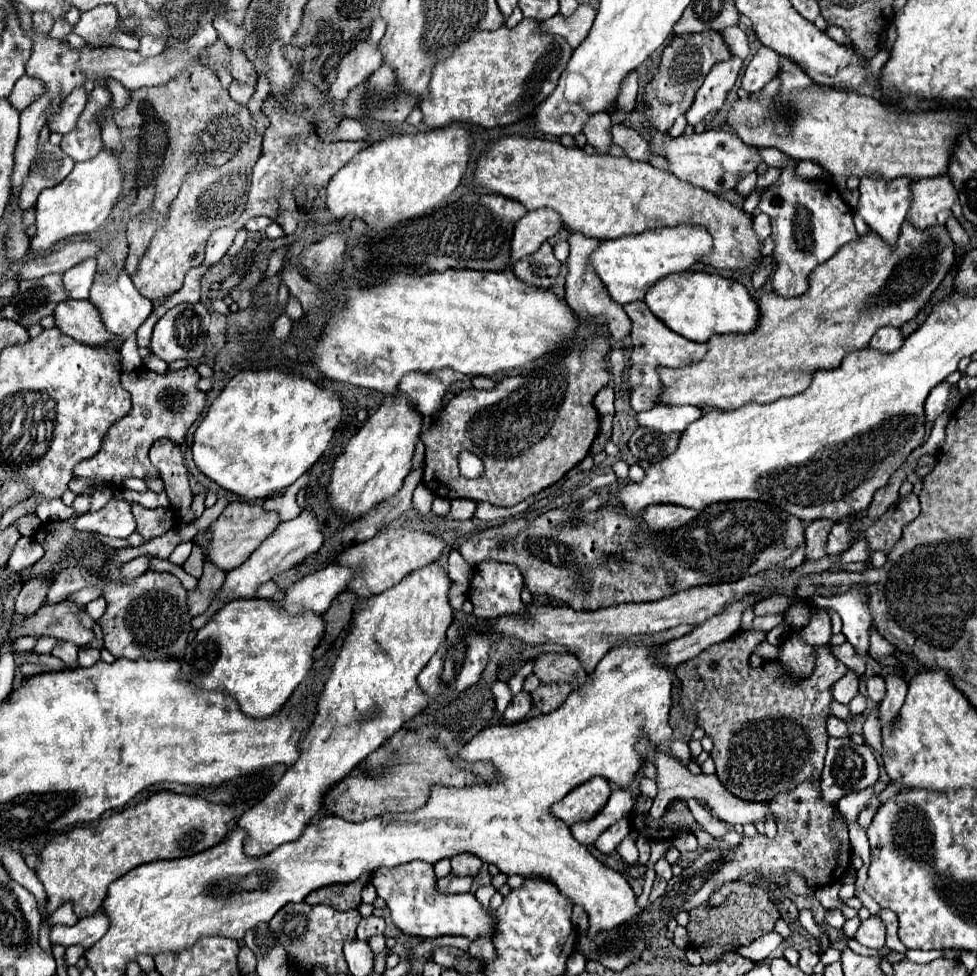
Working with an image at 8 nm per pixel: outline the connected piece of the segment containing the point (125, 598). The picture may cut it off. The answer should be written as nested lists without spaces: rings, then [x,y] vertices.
[[[146,571],[130,583],[110,581],[102,597],[108,601],[108,609],[100,625],[104,631],[104,645],[114,657],[176,659],[184,653],[192,631],[192,617],[188,613],[188,591],[174,575],[166,575],[166,571]]]

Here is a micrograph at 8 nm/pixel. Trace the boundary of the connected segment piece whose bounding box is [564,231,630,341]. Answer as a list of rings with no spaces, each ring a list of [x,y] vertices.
[[[574,231],[574,233],[568,237],[568,243],[570,243],[570,257],[568,257],[568,275],[566,275],[566,295],[564,295],[564,301],[572,307],[572,311],[574,311],[576,315],[592,317],[594,321],[608,325],[610,335],[612,335],[616,341],[624,339],[624,337],[630,333],[628,315],[624,313],[624,309],[622,309],[620,305],[616,305],[616,303],[608,297],[608,291],[604,289],[604,283],[600,281],[600,277],[596,275],[596,271],[594,271],[592,265],[590,265],[590,255],[598,249],[600,241]]]

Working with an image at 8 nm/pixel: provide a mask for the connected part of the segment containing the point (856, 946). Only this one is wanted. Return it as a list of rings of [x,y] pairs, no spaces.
[[[854,938],[849,940],[848,947],[852,949],[852,951],[854,951],[855,953],[858,953],[860,955],[865,955],[865,956],[882,955],[882,957],[884,957],[887,954],[886,947],[884,947],[884,949],[878,949],[878,950],[870,949],[861,945]]]

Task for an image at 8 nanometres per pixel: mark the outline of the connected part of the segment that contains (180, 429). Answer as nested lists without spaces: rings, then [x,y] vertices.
[[[144,367],[134,369],[132,373],[122,373],[120,383],[132,395],[132,411],[128,417],[116,421],[108,435],[104,437],[104,445],[94,457],[82,459],[74,467],[74,477],[98,479],[102,485],[120,491],[124,481],[130,477],[138,479],[160,479],[160,473],[148,459],[148,449],[154,441],[166,437],[178,445],[184,443],[186,431],[198,419],[198,415],[206,407],[206,393],[202,393],[196,385],[200,381],[200,373],[194,367],[182,371],[166,371],[164,375],[152,373]]]

